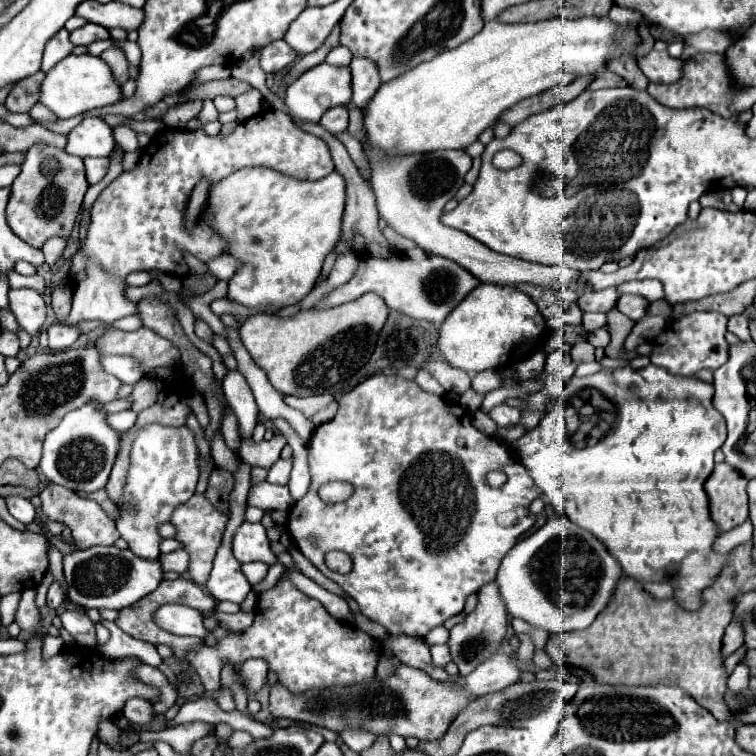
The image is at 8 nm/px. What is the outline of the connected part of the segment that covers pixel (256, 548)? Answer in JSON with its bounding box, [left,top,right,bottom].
[232,522,276,564]

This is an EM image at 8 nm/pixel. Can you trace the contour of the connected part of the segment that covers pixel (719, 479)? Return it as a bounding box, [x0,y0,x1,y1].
[704,462,748,532]

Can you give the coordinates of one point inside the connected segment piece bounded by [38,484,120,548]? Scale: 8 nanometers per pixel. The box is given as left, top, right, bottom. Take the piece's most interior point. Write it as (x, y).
(90, 526)

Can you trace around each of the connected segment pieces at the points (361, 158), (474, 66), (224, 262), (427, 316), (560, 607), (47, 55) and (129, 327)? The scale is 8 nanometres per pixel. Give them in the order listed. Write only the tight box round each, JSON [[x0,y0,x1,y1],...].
[[336,131,371,181],[360,18,638,156],[206,254,238,280],[314,248,480,324],[496,514,622,632],[42,30,74,72],[110,315,142,331]]

